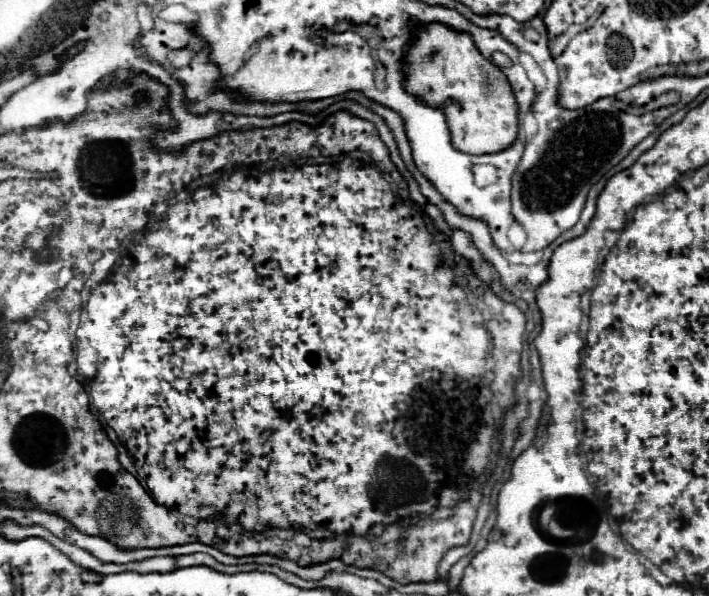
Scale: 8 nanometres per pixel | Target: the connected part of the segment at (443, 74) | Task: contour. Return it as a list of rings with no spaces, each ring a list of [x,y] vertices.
[[[443,24],[421,28],[407,54],[407,90],[427,104],[443,108],[451,130],[453,146],[467,154],[495,154],[517,138],[519,108],[507,76],[485,60],[465,32],[455,32]]]

